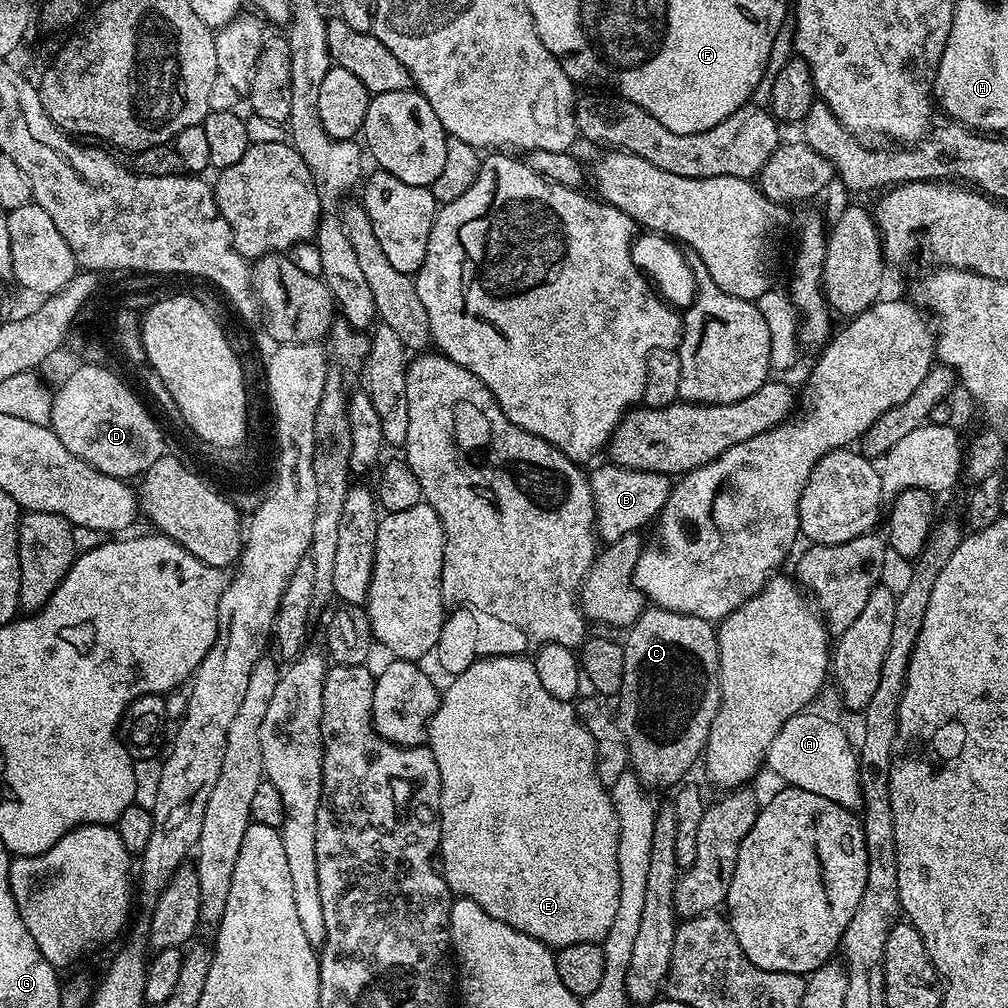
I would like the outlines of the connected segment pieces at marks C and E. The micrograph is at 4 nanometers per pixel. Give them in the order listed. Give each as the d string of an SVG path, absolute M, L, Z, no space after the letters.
M655 606L645 607L623 637L626 670L614 719L628 744L628 763L640 783L652 788L679 785L704 755L710 726L720 705L720 651L713 621Z
M496 655L477 658L464 673L453 675L450 682L452 682L452 685L448 689L446 687L443 689L438 710L432 716L431 722L428 723L428 739L426 741L427 747L432 749L434 762L438 762L438 770L440 771L440 847L438 849L438 864L442 869L444 881L448 884L449 892L457 894L463 899L478 902L478 906L482 906L482 910L486 910L486 914L490 914L490 918L494 918L498 922L506 922L506 926L514 926L514 930L538 938L553 950L572 946L574 943L603 941L604 935L610 930L610 925L614 923L614 914L618 910L618 890L620 889L620 883L618 882L618 814L614 814L611 791L599 781L596 773L595 742L592 740L587 727L578 717L577 711L571 703L558 701L542 686L533 661L523 655Z

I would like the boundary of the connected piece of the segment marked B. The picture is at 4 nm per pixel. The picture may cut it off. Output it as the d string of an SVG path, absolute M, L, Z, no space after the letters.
M604 462L601 468L591 469L590 479L596 507L598 536L605 545L612 544L631 532L644 530L648 523L651 525L659 517L668 501L670 480L661 472L643 472Z

